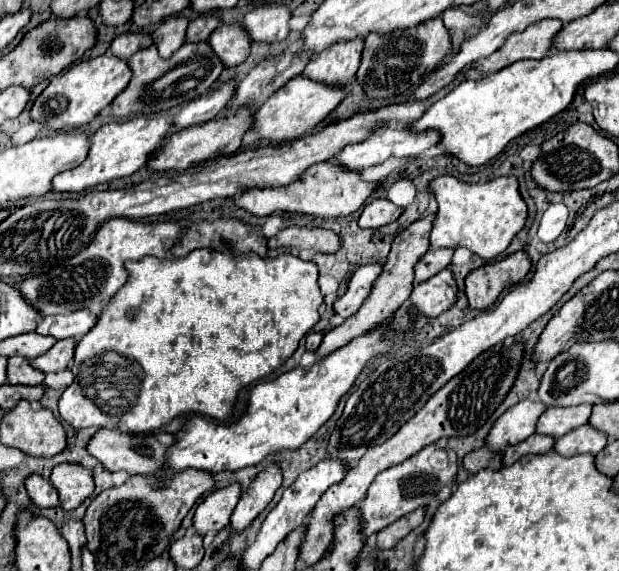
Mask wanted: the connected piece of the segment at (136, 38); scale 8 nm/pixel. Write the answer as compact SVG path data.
M126 33L126 35L120 35L112 41L110 51L112 51L114 57L120 57L122 61L128 61L136 51L140 51L144 47L150 47L150 45L152 45L150 35L146 35L146 33Z

